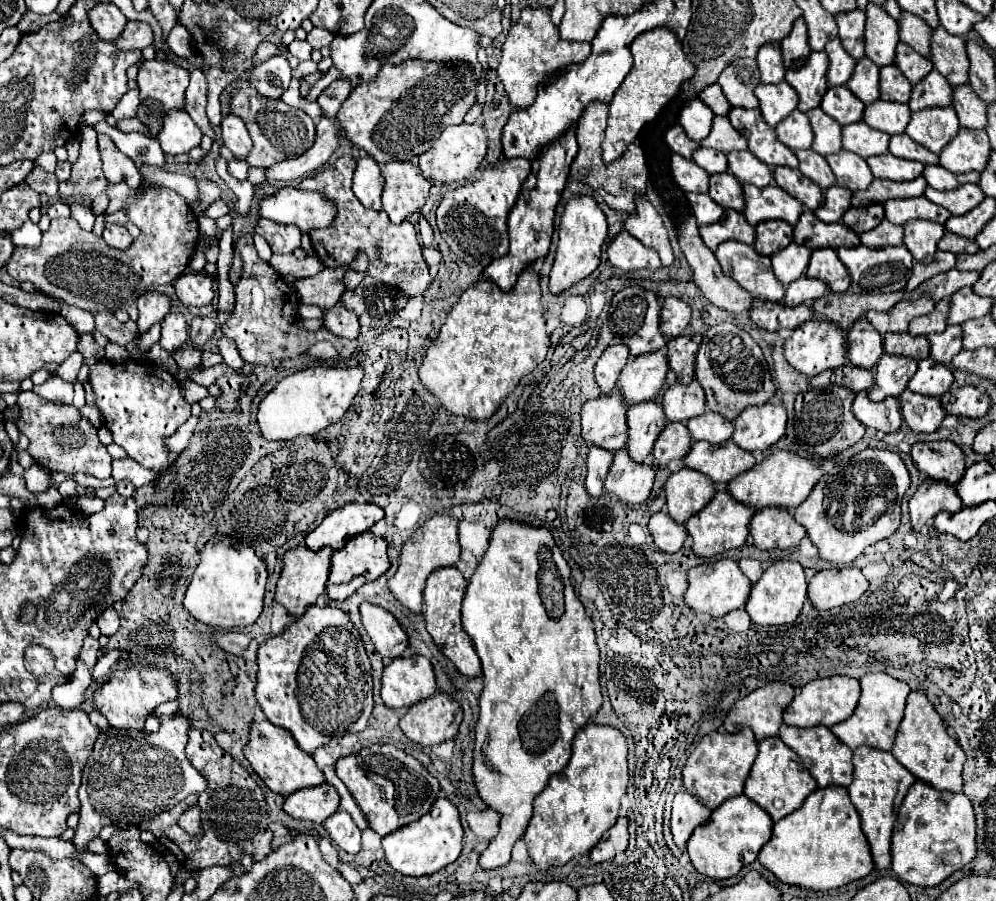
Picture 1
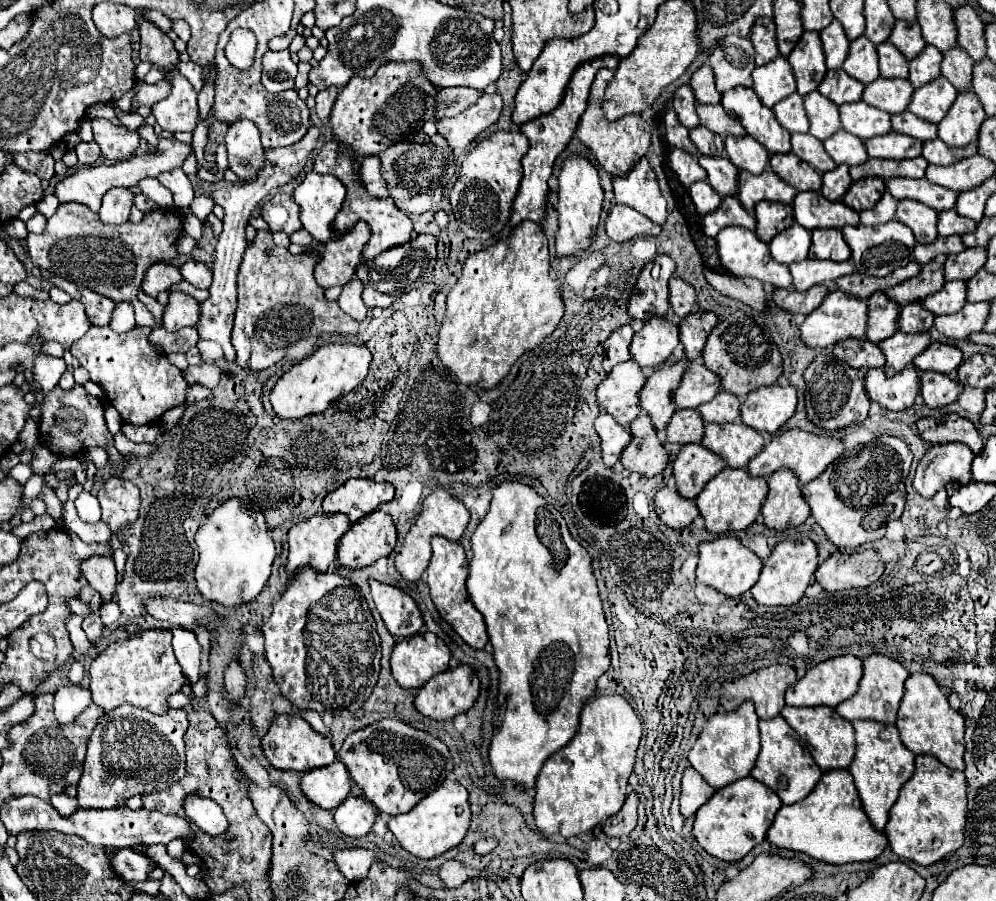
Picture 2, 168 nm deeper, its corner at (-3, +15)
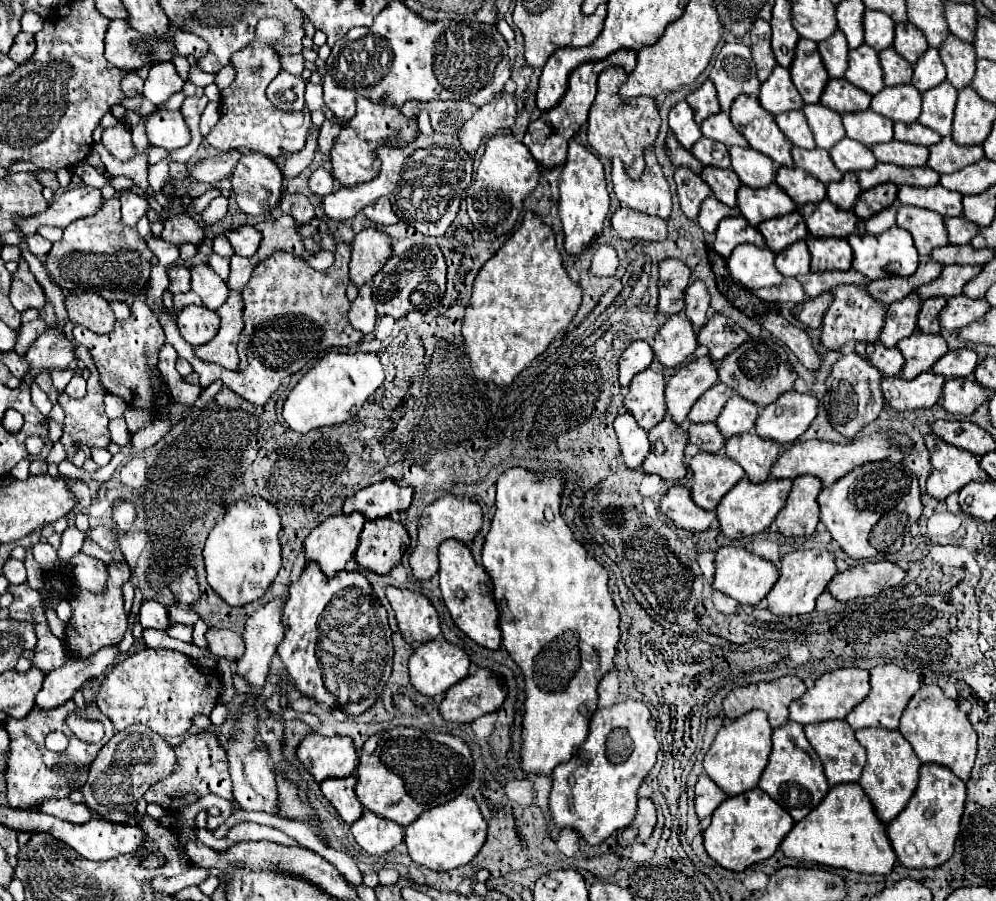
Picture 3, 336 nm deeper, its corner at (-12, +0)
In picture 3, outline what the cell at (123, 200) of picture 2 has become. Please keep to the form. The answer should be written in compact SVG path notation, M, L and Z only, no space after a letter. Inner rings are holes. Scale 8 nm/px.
M123 191L121 195L121 225L125 227L135 227L137 221L147 213L149 203L139 197L137 193Z

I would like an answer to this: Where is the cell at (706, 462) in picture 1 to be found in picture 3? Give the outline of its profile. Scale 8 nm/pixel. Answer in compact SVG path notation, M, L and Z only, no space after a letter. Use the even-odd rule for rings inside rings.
M755 433L735 435L725 443L725 455L737 461L753 483L761 483L769 477L769 469L775 463L777 453L779 445Z

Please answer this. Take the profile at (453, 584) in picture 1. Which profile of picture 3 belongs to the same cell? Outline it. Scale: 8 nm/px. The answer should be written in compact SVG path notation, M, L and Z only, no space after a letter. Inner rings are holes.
M457 539L443 541L439 547L439 587L443 593L443 601L455 621L455 625L477 645L497 651L501 645L501 631L497 627L497 607L491 597L489 575L481 565L473 561L473 555L467 545ZM457 589L465 591L465 599L457 599Z

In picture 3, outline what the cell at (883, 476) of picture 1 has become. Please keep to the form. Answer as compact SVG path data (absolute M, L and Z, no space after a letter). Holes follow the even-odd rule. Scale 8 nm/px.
M887 459L853 469L831 487L825 487L817 503L821 509L821 523L851 559L897 553L909 527L917 523L923 511L917 475L903 463L891 463Z

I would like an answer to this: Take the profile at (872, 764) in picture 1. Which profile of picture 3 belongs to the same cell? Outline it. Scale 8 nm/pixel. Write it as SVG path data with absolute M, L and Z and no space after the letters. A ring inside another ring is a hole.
M869 727L857 731L857 741L867 749L867 763L859 779L859 785L871 799L881 823L887 825L905 809L907 801L915 793L915 787L919 783L921 761L915 757L909 741L899 731L883 731Z

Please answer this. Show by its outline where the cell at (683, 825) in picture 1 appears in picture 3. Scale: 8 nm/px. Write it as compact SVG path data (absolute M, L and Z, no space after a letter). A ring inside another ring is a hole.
M701 775L695 785L695 811L699 819L707 819L727 799L727 795L707 777Z

